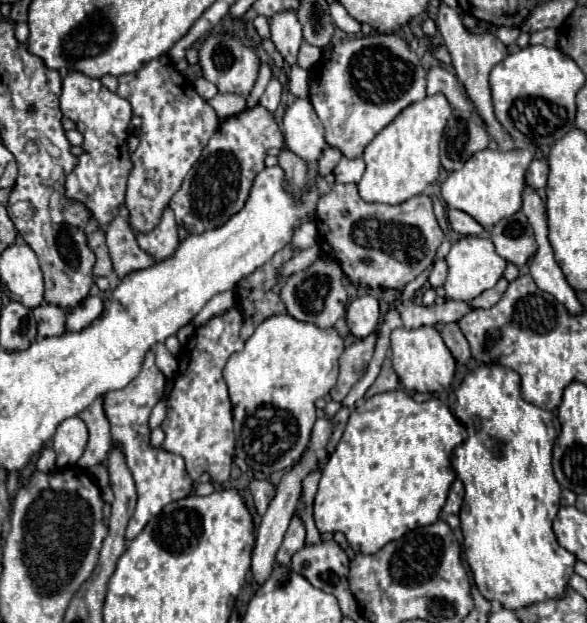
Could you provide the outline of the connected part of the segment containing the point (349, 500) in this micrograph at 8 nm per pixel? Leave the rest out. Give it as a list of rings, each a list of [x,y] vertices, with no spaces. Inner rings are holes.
[[[402,389],[364,399],[350,413],[344,435],[322,469],[322,479],[314,499],[314,521],[318,531],[342,531],[356,553],[370,555],[416,527],[436,523],[450,485],[456,479],[450,455],[454,447],[466,439],[466,435],[466,427],[440,399],[416,403]]]

